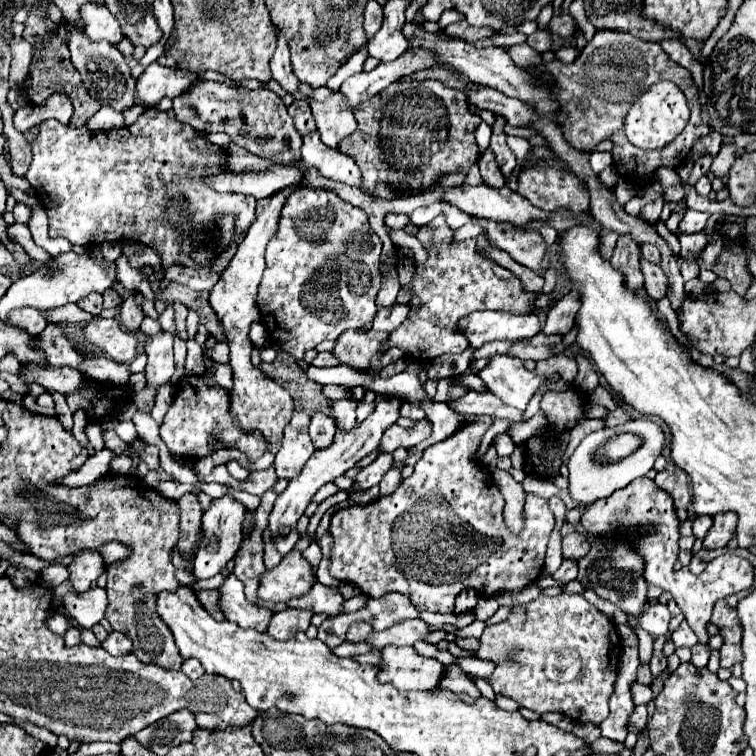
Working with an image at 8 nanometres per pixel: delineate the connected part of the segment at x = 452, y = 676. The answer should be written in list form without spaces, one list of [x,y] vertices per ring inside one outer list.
[[[458,665],[448,667],[448,671],[442,679],[442,689],[448,689],[452,693],[464,693],[470,697],[480,697],[480,691],[476,689],[476,685],[468,679],[468,675]]]

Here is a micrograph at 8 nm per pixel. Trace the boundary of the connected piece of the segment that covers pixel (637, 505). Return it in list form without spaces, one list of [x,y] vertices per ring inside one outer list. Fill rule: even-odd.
[[[640,477],[636,481],[632,481],[632,485],[612,493],[608,499],[600,499],[592,505],[588,505],[582,511],[582,529],[588,537],[596,539],[600,535],[610,535],[614,531],[624,531],[624,533],[636,533],[640,531],[642,523],[654,523],[656,529],[652,535],[644,535],[644,537],[636,537],[634,545],[638,547],[638,553],[644,557],[646,561],[646,569],[644,569],[644,577],[648,581],[648,585],[658,585],[664,591],[670,591],[676,605],[682,609],[688,625],[692,627],[692,631],[696,633],[698,641],[710,651],[708,647],[708,629],[706,625],[710,623],[710,615],[712,615],[712,607],[718,599],[740,593],[748,587],[752,587],[754,583],[754,569],[750,565],[750,561],[746,561],[744,557],[732,555],[732,553],[724,553],[720,557],[716,557],[714,561],[708,563],[706,569],[700,575],[690,573],[688,567],[682,569],[674,569],[676,563],[676,555],[678,555],[678,517],[674,515],[674,503],[672,497],[668,497],[668,493],[660,491],[656,485],[652,485],[654,481]]]

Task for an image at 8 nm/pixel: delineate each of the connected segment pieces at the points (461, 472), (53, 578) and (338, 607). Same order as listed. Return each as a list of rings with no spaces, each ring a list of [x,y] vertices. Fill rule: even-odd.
[[[482,415],[476,423],[462,427],[446,441],[428,447],[422,459],[416,463],[412,477],[404,479],[392,495],[386,495],[376,503],[336,511],[328,529],[334,539],[330,553],[330,575],[338,581],[354,583],[368,597],[382,597],[390,591],[410,595],[416,609],[436,613],[452,613],[454,599],[464,589],[486,589],[482,595],[492,597],[498,591],[520,591],[534,583],[542,573],[546,545],[556,519],[548,507],[548,501],[536,497],[536,523],[532,517],[528,529],[524,529],[522,535],[512,535],[506,529],[502,519],[504,497],[494,487],[490,473],[486,473],[480,463],[472,461],[472,455],[480,447],[482,435],[490,425],[492,419]]]
[[[50,565],[48,569],[40,571],[38,577],[42,577],[44,581],[54,583],[54,587],[56,587],[56,585],[60,585],[62,581],[66,581],[70,577],[70,571],[66,567],[62,567],[62,565]]]
[[[322,583],[312,585],[312,593],[306,593],[304,597],[294,597],[288,601],[288,607],[298,609],[312,609],[314,613],[326,613],[326,615],[338,615],[342,611],[344,597],[338,589],[326,587]]]

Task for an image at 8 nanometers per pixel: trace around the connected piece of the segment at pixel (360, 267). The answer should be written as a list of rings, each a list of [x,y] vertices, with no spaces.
[[[300,187],[292,191],[280,211],[278,231],[266,245],[266,269],[256,299],[262,323],[272,341],[300,361],[308,349],[314,349],[324,339],[336,339],[344,329],[356,329],[370,323],[376,315],[374,299],[380,289],[380,251],[382,243],[370,229],[362,209],[352,209],[350,203],[324,189]]]

